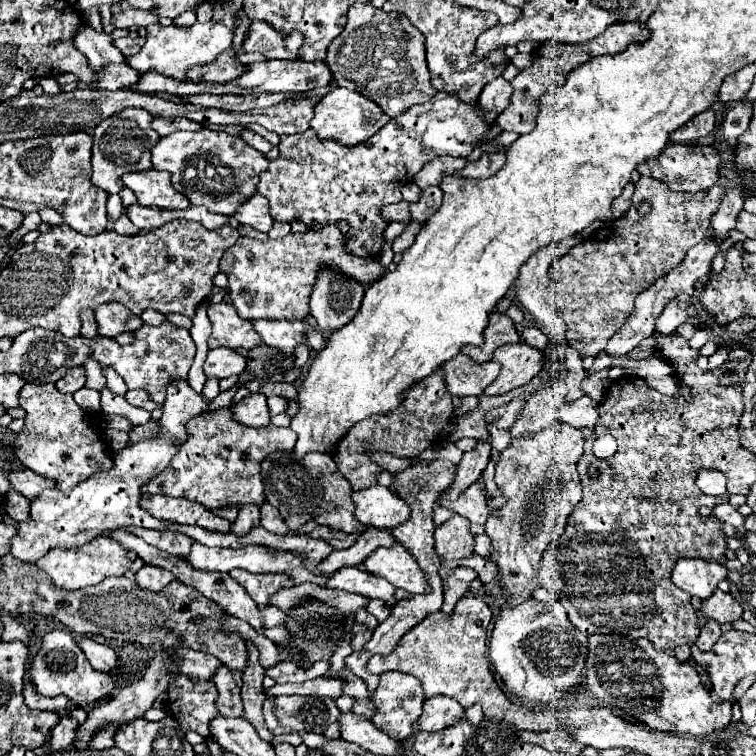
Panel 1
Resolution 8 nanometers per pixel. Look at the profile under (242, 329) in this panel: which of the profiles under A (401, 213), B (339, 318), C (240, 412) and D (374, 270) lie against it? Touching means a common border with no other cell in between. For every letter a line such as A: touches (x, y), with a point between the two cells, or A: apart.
A: apart
B: apart
C: apart
D: touches (237, 310)

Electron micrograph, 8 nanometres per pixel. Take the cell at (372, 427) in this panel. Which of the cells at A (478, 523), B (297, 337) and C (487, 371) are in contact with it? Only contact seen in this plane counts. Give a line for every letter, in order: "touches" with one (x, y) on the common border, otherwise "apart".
A: apart
B: apart
C: touches (445, 382)

